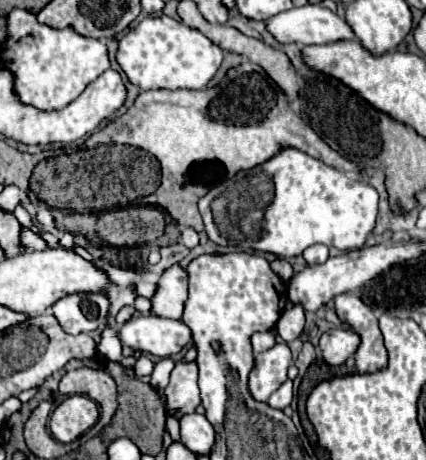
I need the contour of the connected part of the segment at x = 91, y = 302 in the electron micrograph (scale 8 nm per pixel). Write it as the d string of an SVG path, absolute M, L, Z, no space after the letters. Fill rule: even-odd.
M72 293L52 305L52 313L70 335L88 333L104 325L108 299L100 293Z

